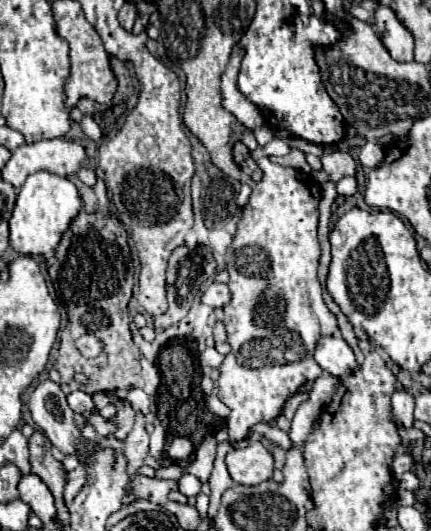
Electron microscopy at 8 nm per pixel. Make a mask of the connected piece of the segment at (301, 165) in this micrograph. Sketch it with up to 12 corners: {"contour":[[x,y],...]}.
{"contour":[[292,149],[284,157],[274,157],[274,163],[310,173],[306,155]]}

